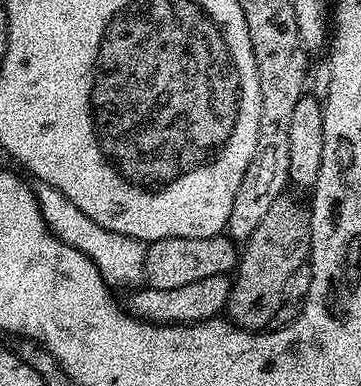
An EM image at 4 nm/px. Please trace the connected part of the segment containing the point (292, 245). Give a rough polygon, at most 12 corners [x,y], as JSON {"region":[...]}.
{"region":[[283,195],[244,242],[225,316],[262,331],[310,256],[310,215]]}

